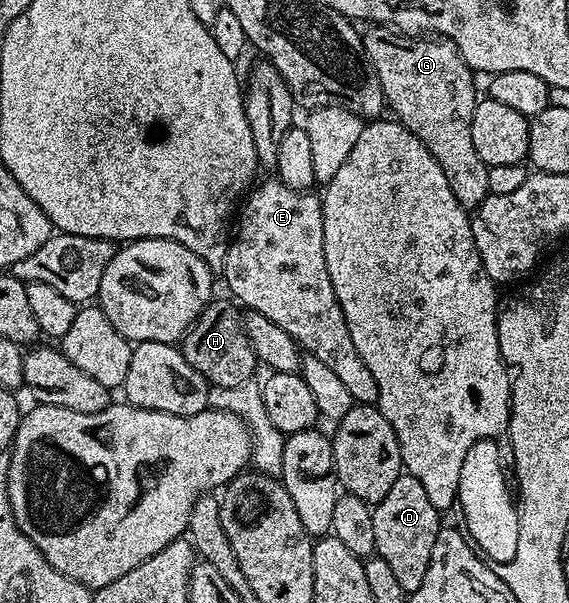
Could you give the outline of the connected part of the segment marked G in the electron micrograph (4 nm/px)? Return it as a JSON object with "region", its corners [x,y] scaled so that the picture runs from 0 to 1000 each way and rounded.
{"region":[[[670,41],[652,43],[649,50],[650,53],[641,53],[641,56],[636,58],[636,81],[649,109],[656,111],[661,128],[668,134],[668,148],[678,163],[678,177],[684,179],[684,182],[692,182],[692,186],[689,186],[691,196],[698,199],[698,202],[712,207],[745,240],[745,247],[752,247],[752,254],[759,254],[759,260],[766,260],[766,274],[773,274],[773,280],[780,280],[780,294],[787,294],[787,313],[794,313],[801,333],[808,333],[814,343],[821,347],[838,343],[840,338],[854,332],[854,325],[861,322],[861,315],[858,313],[858,277],[851,267],[844,267],[844,254],[837,254],[837,240],[830,240],[830,187],[833,186],[833,172],[837,169],[837,156],[833,158],[835,119],[826,116],[826,109],[815,103],[805,83],[798,78],[798,73],[787,65],[710,58],[705,51],[692,50],[691,45],[675,45]]]}

